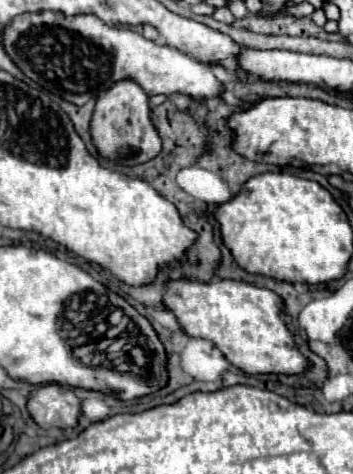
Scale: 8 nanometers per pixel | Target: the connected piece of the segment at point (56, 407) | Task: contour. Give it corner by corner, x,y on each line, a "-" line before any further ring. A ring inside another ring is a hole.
40,386
28,400
28,412
34,422
44,428
76,428
80,418
80,398
70,386

